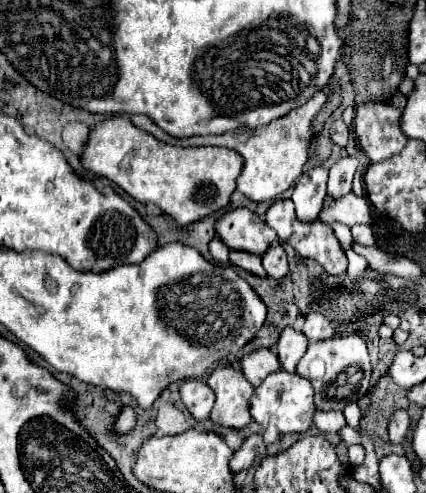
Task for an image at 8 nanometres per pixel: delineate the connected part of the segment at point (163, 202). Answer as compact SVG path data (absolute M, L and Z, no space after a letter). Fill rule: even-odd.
M114 115L90 131L90 141L84 147L84 159L80 163L88 171L118 183L136 201L156 203L178 225L190 225L228 205L244 161L236 151L224 147L172 147L160 143L138 127L132 127L126 115ZM128 153L134 155L130 159L130 171L124 171L122 161Z

